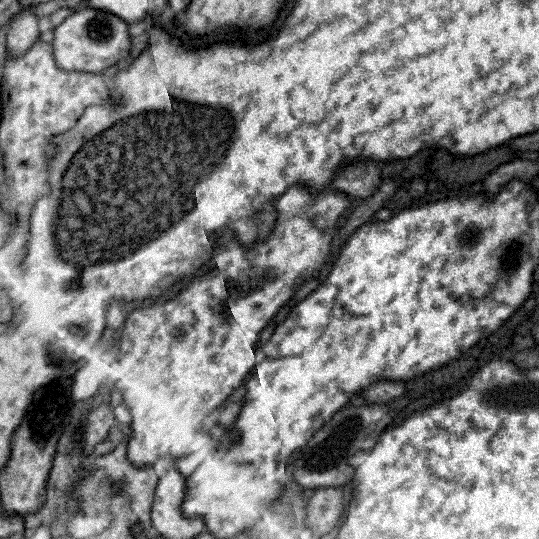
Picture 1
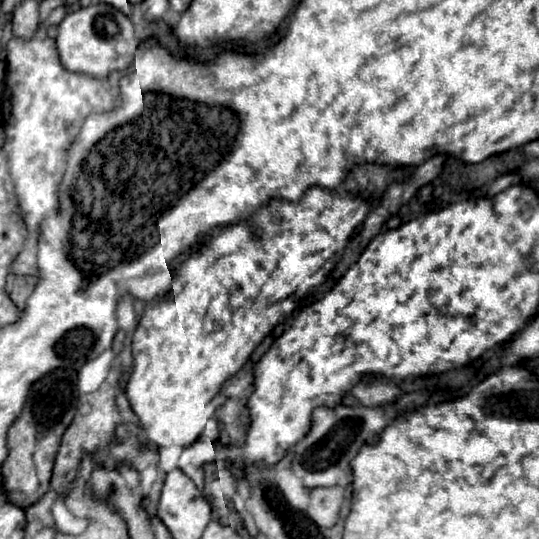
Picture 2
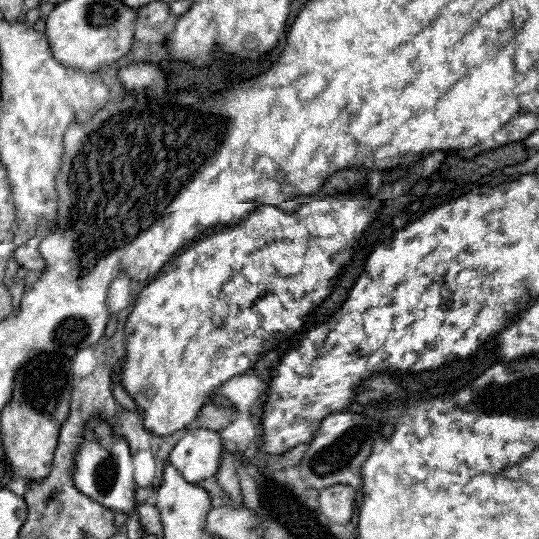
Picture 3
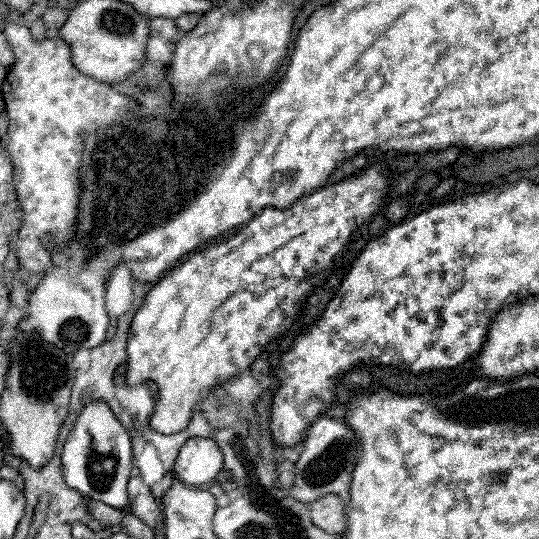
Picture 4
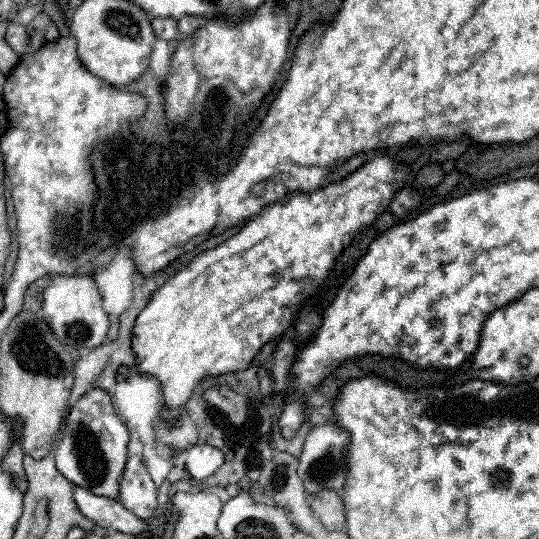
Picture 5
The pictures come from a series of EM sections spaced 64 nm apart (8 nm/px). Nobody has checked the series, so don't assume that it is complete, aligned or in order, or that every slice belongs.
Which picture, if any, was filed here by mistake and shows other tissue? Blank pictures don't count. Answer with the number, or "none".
none

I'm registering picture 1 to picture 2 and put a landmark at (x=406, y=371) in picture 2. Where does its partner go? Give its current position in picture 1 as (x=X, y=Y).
(x=403, y=365)

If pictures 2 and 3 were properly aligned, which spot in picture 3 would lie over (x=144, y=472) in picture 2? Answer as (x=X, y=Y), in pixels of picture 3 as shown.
(x=137, y=464)

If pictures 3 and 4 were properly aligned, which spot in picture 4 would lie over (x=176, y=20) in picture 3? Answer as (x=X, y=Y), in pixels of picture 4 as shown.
(x=181, y=35)

